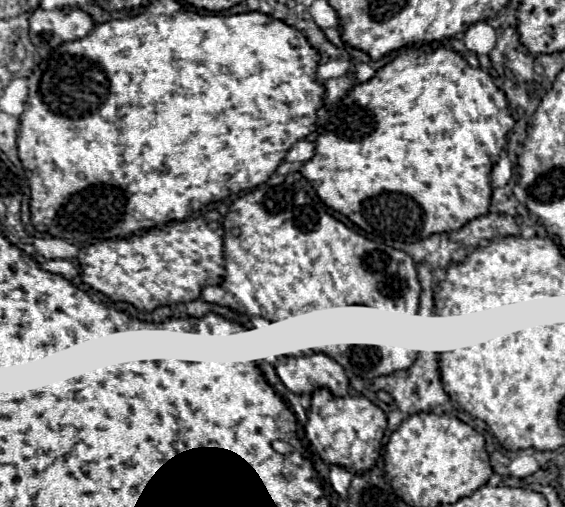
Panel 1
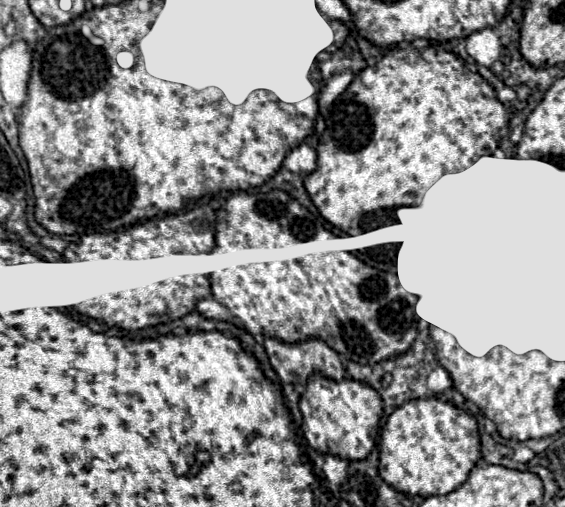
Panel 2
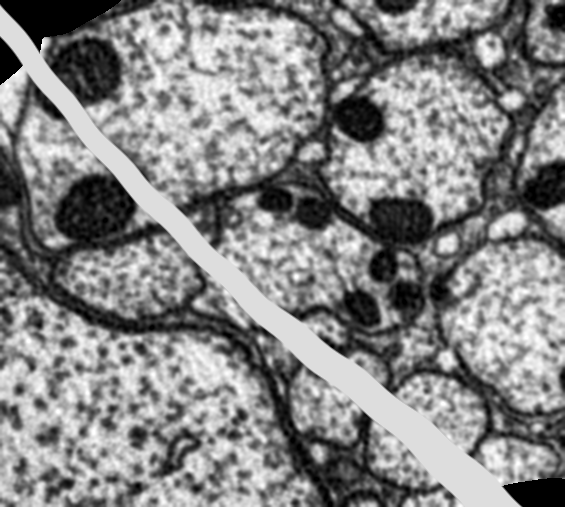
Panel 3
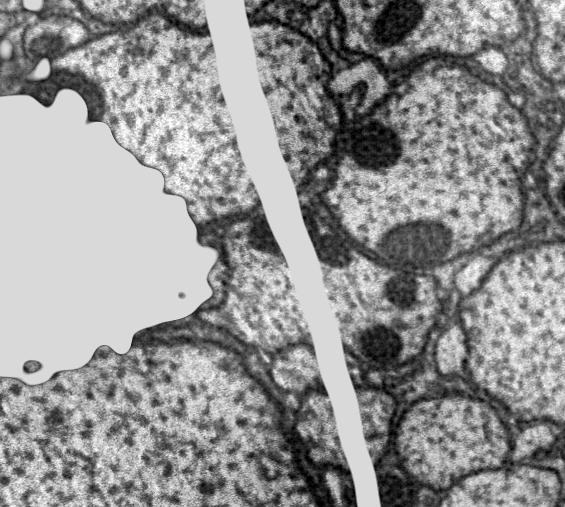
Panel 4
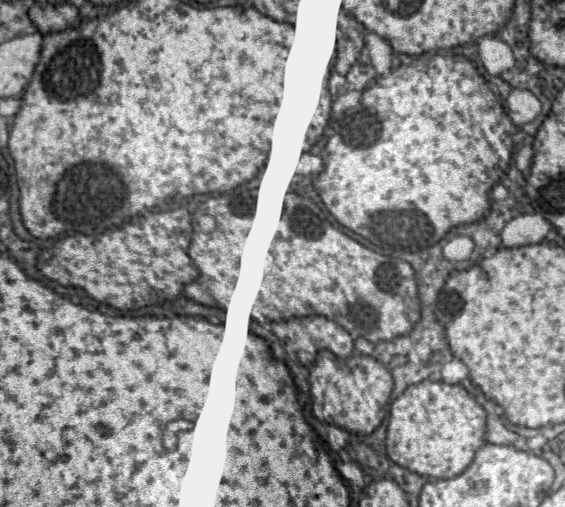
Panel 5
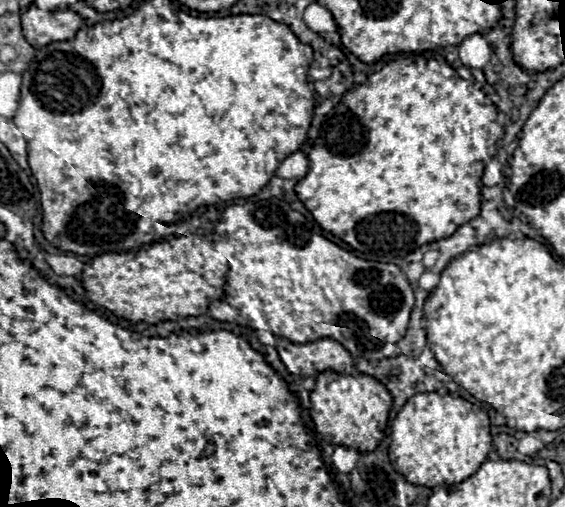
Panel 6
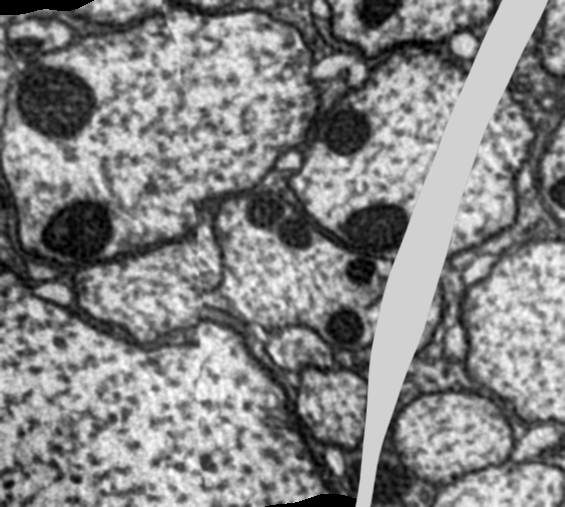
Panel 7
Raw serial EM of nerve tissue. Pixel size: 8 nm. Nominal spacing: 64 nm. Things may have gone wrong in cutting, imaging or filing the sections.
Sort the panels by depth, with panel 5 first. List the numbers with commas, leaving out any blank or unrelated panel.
5, 3, 2, 6, 1, 7, 4

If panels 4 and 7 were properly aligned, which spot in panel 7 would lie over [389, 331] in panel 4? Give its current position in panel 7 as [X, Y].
[353, 317]

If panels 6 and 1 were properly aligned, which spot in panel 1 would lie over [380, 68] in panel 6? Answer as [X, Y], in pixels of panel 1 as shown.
[388, 61]

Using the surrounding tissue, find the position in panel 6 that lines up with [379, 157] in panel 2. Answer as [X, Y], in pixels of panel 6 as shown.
[370, 159]

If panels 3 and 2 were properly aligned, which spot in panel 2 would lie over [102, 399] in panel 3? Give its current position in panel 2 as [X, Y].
[116, 397]

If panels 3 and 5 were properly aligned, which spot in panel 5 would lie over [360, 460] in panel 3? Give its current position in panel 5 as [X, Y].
[383, 452]

